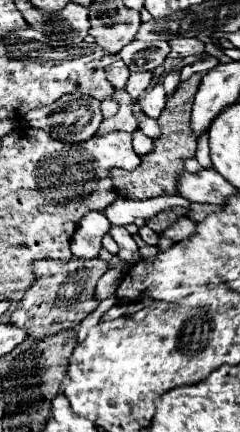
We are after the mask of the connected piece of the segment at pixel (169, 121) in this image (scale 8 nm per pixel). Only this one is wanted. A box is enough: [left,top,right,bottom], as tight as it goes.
[112,103,196,199]

